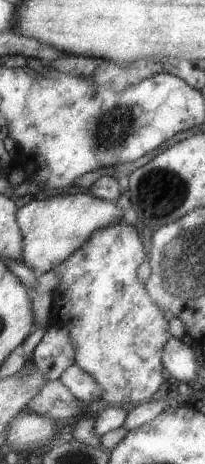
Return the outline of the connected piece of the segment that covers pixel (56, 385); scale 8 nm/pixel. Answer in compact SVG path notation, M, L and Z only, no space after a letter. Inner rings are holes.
M58 378L44 384L44 388L28 402L25 408L50 418L58 420L74 418L77 421L86 414L87 406L86 403L78 400Z

